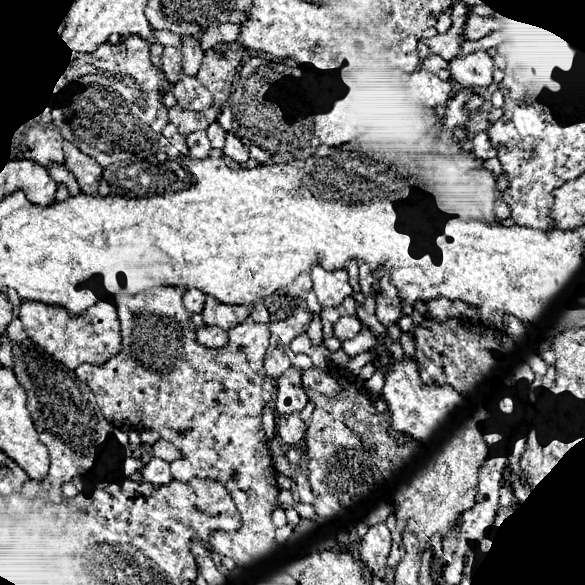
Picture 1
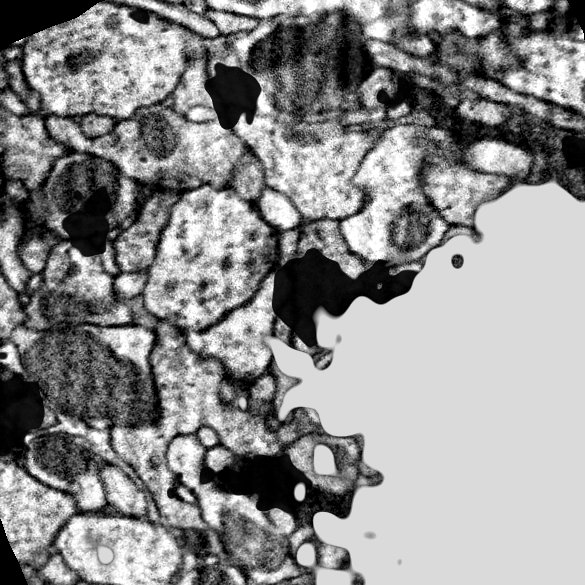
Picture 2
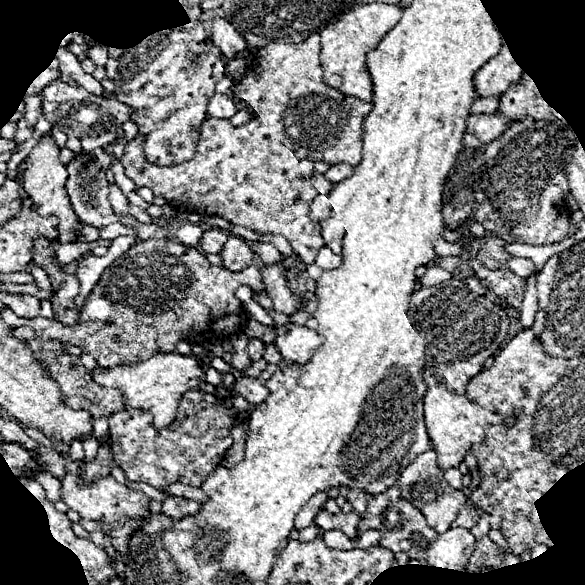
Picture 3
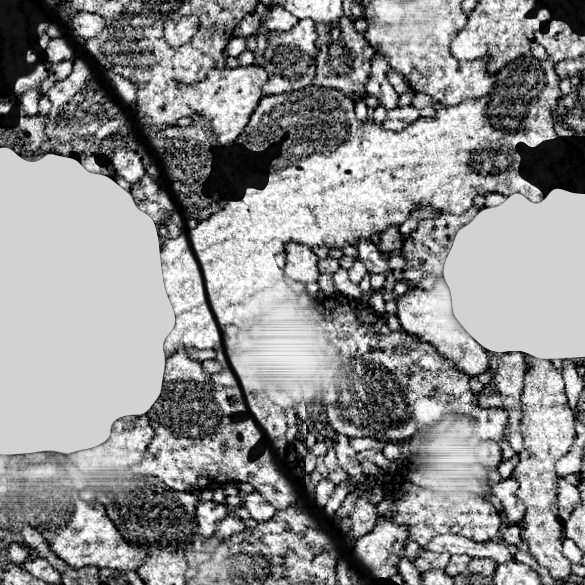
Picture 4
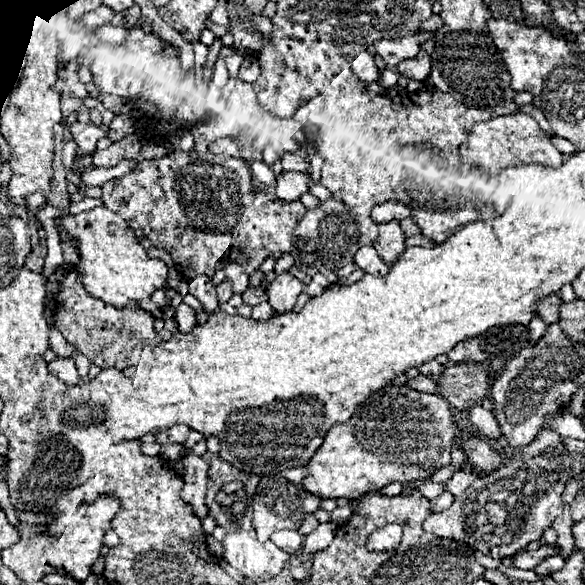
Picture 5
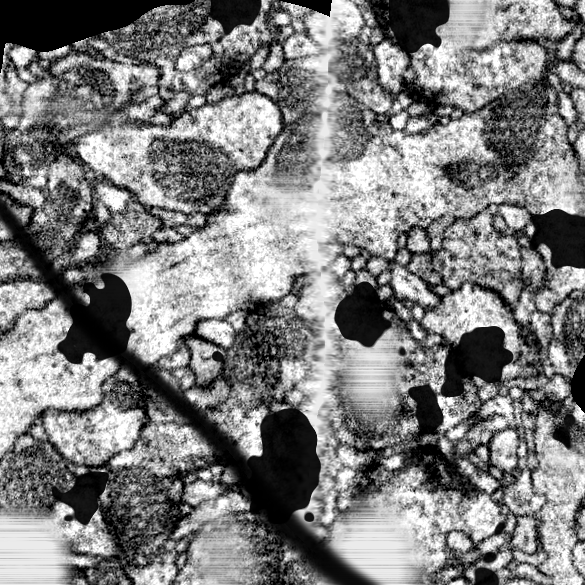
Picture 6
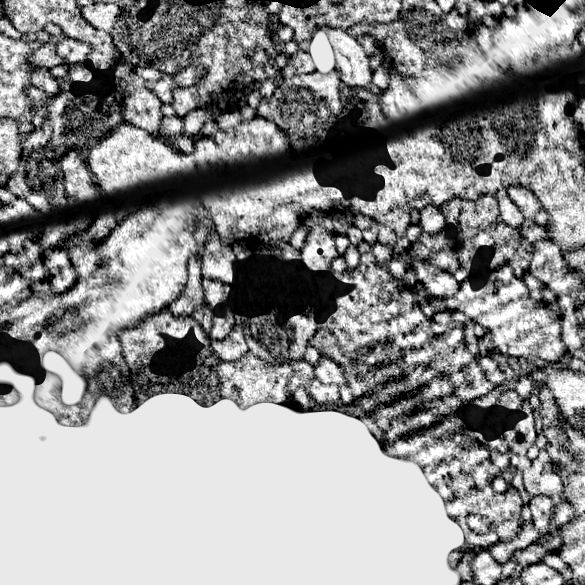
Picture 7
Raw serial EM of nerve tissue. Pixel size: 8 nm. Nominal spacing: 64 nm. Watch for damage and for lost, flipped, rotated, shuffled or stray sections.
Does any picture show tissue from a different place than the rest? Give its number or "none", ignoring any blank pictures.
2

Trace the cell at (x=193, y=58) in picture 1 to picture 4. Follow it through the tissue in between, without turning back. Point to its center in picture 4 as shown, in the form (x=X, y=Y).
(x=128, y=166)

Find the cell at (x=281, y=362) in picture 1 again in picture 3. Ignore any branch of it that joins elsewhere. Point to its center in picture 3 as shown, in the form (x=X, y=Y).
(x=269, y=254)

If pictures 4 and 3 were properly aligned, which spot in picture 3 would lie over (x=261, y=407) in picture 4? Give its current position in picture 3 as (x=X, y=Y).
(x=268, y=219)

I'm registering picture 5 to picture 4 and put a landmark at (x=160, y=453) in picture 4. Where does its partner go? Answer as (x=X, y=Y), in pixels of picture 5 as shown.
(x=454, y=132)

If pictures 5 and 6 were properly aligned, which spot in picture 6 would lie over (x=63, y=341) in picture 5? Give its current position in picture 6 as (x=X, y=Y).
(x=516, y=246)

